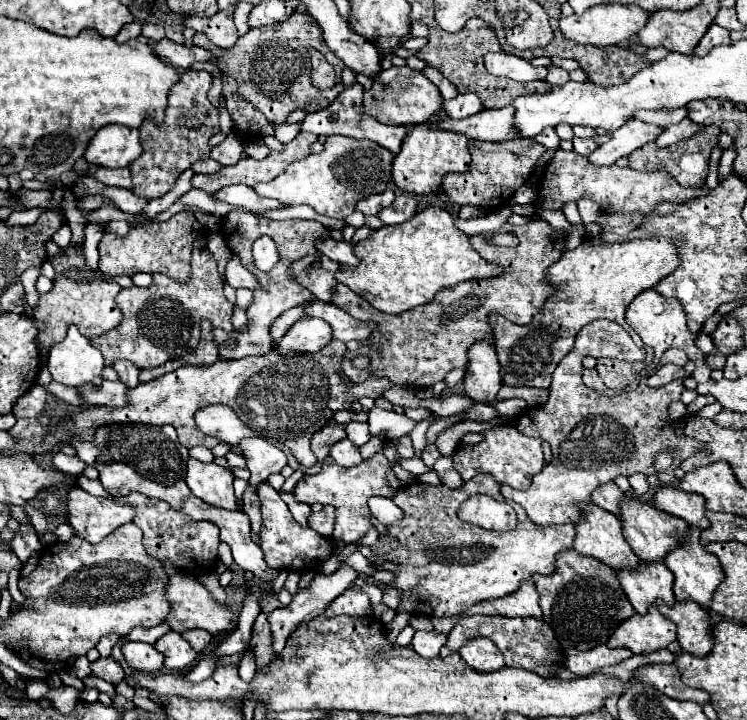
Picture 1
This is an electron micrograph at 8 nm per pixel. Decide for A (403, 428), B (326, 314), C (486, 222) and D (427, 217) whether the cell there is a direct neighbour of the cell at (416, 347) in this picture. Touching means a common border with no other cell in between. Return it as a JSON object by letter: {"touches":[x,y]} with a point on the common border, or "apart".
{"A":"apart","B":{"touches":[356,318]},"C":{"touches":[480,234]},"D":{"touches":[438,291]}}

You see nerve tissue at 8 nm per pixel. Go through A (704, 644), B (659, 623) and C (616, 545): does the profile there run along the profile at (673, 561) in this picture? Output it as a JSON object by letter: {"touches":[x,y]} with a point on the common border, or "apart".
{"A":{"touches":[694,602]},"B":"apart","C":"apart"}

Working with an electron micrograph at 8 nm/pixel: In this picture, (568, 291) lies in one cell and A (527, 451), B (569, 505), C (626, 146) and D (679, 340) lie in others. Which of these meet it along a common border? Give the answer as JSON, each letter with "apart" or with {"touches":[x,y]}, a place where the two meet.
{"A":"apart","B":{"touches":[574,343]},"C":"apart","D":{"touches":[634,298]}}

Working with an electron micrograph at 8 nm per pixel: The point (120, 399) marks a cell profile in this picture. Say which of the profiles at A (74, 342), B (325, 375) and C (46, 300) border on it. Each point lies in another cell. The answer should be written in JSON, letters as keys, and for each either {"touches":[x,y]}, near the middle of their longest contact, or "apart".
{"A":{"touches":[91,383]},"B":{"touches":[113,406]},"C":"apart"}

